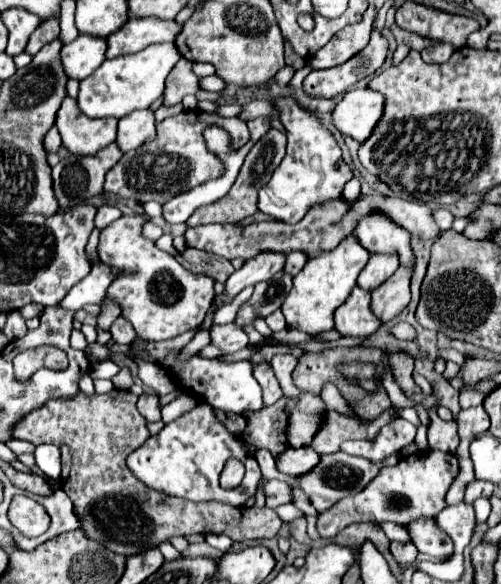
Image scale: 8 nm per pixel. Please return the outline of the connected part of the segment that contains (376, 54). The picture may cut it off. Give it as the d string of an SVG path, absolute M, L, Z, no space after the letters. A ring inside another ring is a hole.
M372 28L370 42L364 50L360 50L356 56L352 56L342 66L326 68L326 70L314 70L304 80L304 90L312 96L322 98L334 98L342 92L346 92L352 84L360 82L366 76L372 76L386 60L388 54L388 40L382 32Z

